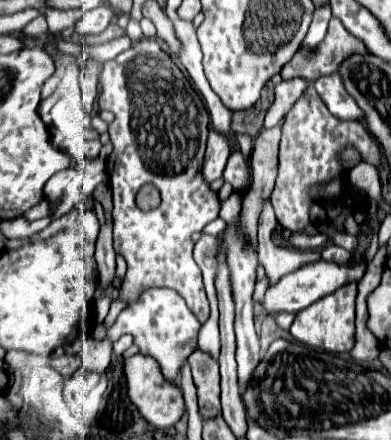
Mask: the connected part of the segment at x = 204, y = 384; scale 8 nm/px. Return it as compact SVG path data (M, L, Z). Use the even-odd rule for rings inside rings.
M195 350L189 356L189 364L193 370L193 382L197 386L199 396L199 412L201 416L219 416L221 404L219 404L219 362L203 352Z

